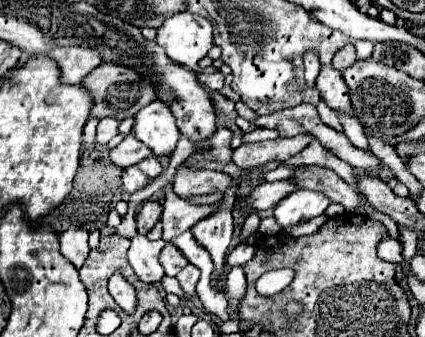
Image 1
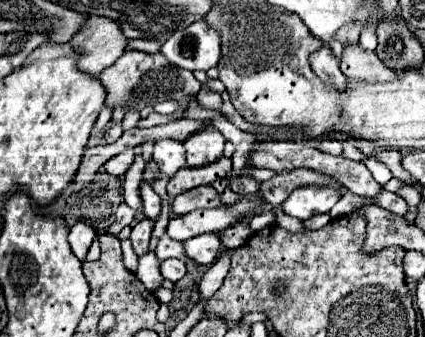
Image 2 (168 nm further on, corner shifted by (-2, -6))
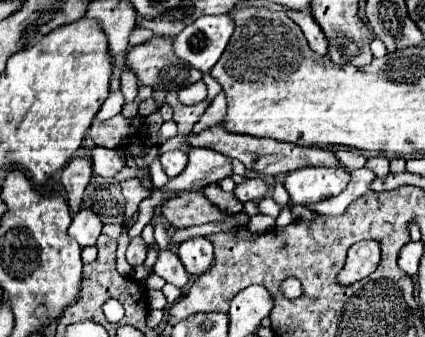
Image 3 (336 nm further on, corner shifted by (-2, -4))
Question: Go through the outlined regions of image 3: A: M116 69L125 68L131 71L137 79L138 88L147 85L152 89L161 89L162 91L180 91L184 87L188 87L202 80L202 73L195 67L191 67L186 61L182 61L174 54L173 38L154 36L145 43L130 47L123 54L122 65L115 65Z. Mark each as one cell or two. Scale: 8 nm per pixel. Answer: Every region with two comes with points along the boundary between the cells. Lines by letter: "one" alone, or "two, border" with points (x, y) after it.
A: one

